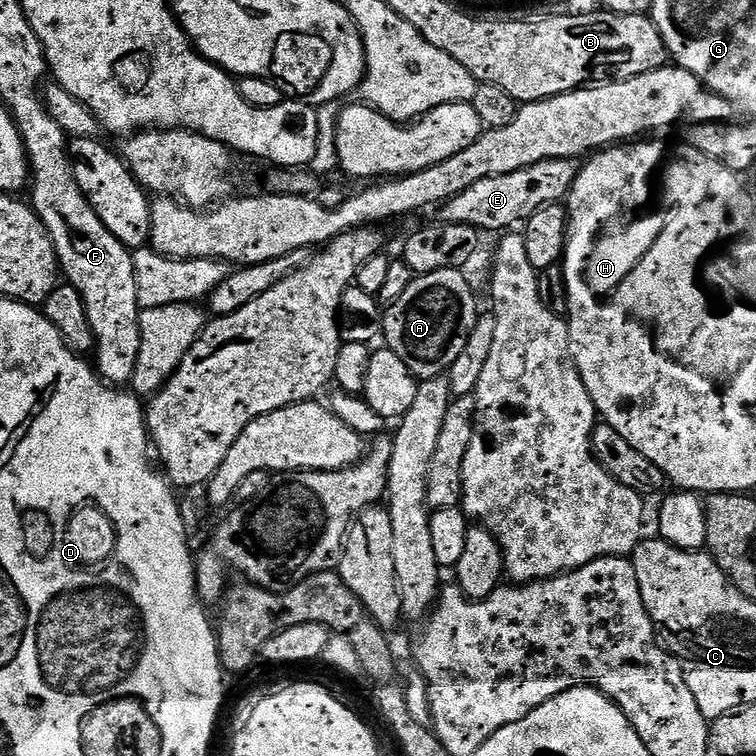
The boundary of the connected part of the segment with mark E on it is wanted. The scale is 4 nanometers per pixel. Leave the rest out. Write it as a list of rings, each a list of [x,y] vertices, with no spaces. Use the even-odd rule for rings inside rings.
[[[572,158],[542,160],[508,174],[498,174],[466,186],[458,195],[451,196],[442,205],[443,223],[469,224],[470,227],[485,233],[508,230],[511,224],[519,225],[529,220],[543,204],[559,204],[568,195],[572,183],[580,172],[581,165]],[[499,228],[504,228],[500,229]]]

